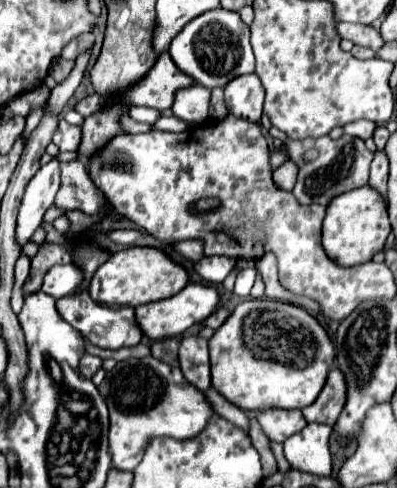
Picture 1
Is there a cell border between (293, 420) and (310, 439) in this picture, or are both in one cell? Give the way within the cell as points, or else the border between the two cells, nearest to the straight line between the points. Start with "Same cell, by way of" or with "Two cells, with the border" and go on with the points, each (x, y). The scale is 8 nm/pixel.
Two cells, with the border (282, 443), (285, 442), (285, 440), (288, 440), (292, 435), (302, 433), (303, 428), (305, 428), (305, 426), (307, 426), (308, 423)

